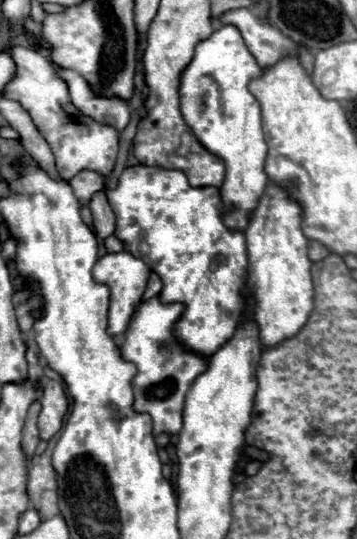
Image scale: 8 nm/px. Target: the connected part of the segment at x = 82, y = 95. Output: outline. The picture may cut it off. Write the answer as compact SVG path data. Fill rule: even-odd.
M59 69L59 77L67 81L71 103L87 117L99 121L101 125L111 125L117 131L123 131L131 119L131 107L129 103L113 97L95 97L87 85L87 81L69 69Z

